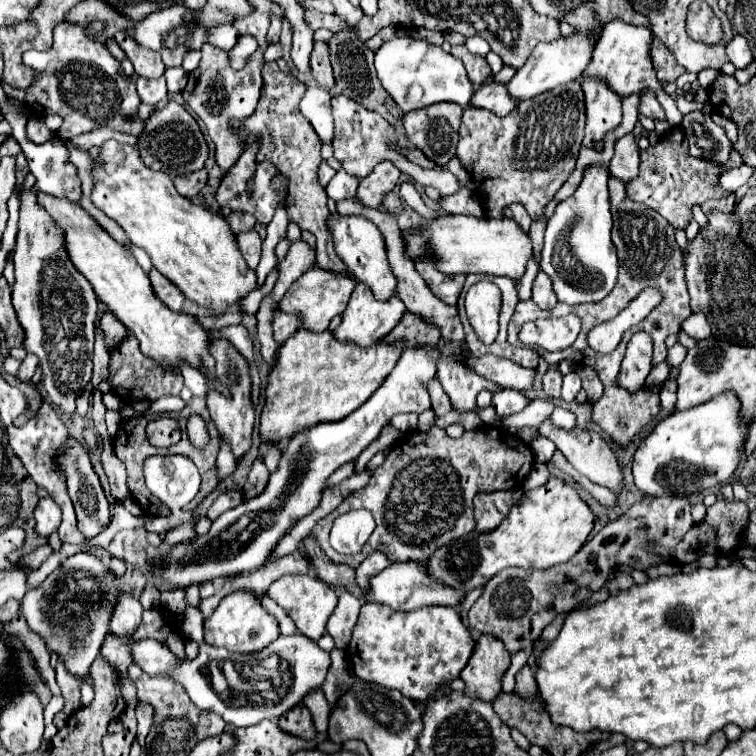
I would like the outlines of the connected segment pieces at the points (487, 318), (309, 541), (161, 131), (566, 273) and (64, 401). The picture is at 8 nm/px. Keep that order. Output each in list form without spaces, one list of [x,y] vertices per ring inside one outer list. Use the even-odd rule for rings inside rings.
[[[477,282],[469,288],[465,298],[467,318],[475,326],[477,338],[491,344],[499,330],[499,304],[501,292],[493,282]]]
[[[313,536],[305,538],[305,550],[309,554],[309,560],[313,562],[313,570],[315,576],[319,580],[323,580],[325,584],[329,584],[331,588],[345,588],[347,592],[351,592],[357,598],[363,598],[365,590],[359,590],[355,584],[355,570],[351,566],[345,564],[335,564],[331,560],[327,560],[325,552],[319,548],[319,544],[315,542]]]
[[[169,100],[165,106],[157,108],[145,120],[145,128],[137,140],[137,148],[139,148],[141,158],[147,168],[161,170],[171,176],[201,170],[209,156],[209,148],[207,148],[207,142],[199,130],[199,124],[181,104],[177,104],[173,100]]]
[[[591,164],[579,188],[575,190],[573,196],[567,200],[559,202],[555,208],[555,216],[549,218],[547,228],[545,228],[545,246],[541,252],[541,270],[551,278],[553,282],[553,292],[559,302],[565,302],[569,306],[575,304],[585,304],[585,302],[599,302],[603,300],[615,286],[617,282],[617,254],[615,246],[611,242],[611,212],[609,212],[609,194],[607,194],[607,180],[609,172],[605,164]]]
[[[33,190],[21,194],[19,232],[13,252],[13,264],[13,308],[25,332],[23,348],[39,358],[43,372],[41,384],[49,402],[63,410],[67,414],[67,420],[71,420],[77,408],[75,402],[83,394],[93,374],[97,296],[85,276],[79,274],[71,264],[63,244],[63,232],[37,204],[37,194]]]

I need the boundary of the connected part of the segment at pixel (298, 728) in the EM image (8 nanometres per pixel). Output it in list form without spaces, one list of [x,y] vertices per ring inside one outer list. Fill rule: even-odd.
[[[297,704],[291,712],[285,712],[279,718],[279,728],[283,728],[283,732],[287,730],[289,734],[299,736],[303,740],[313,740],[317,736],[311,714],[305,704]]]

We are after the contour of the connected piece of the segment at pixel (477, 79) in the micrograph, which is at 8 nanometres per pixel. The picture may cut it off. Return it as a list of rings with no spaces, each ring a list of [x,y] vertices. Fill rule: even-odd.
[[[453,46],[451,54],[463,62],[467,76],[473,84],[483,84],[491,76],[491,68],[489,68],[487,60],[483,56],[475,56],[475,54],[467,52],[465,46]]]

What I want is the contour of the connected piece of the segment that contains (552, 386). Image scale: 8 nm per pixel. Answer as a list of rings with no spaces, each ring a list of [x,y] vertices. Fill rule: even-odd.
[[[551,366],[547,370],[547,374],[543,376],[543,392],[553,400],[557,400],[561,396],[561,378],[563,378],[563,374],[559,372],[557,366]]]

